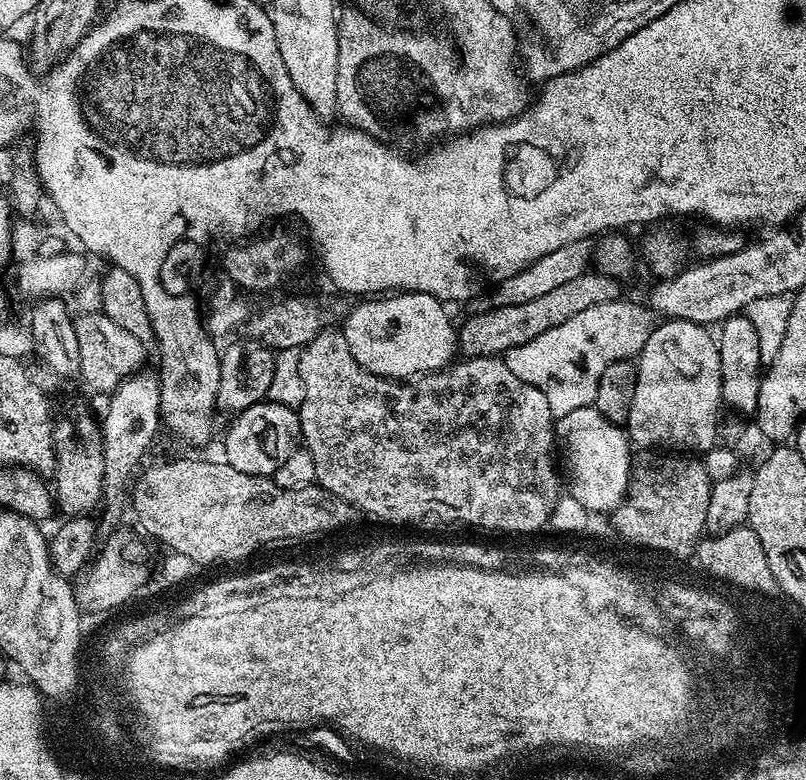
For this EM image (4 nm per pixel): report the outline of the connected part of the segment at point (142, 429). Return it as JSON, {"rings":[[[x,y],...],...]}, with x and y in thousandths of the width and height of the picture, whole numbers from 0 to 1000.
{"rings":[[[175,474],[160,482],[144,496],[143,503],[133,509],[134,524],[129,528],[127,538],[127,558],[129,573],[129,629],[127,650],[122,656],[122,682],[125,688],[133,690],[150,676],[149,665],[161,646],[161,622],[170,609],[169,594],[184,579],[184,573],[194,562],[194,553],[200,553],[201,540],[199,537],[199,485],[192,476]]]}

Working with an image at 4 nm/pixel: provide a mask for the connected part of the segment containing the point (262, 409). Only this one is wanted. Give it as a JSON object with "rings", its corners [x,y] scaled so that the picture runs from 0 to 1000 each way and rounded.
{"rings":[[[326,513],[294,529],[278,562],[278,590],[303,608],[339,612],[360,582],[371,573],[371,529],[352,518]]]}

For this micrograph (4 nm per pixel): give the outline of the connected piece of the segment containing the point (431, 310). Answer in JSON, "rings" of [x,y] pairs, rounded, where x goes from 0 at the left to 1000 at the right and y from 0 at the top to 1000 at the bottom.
{"rings":[[[498,374],[471,377],[465,382],[452,382],[433,394],[432,404],[424,412],[424,424],[439,464],[459,479],[478,482],[480,487],[510,488],[512,485],[545,477],[562,465],[568,451],[568,426],[561,421],[561,410],[550,388],[527,374]]]}

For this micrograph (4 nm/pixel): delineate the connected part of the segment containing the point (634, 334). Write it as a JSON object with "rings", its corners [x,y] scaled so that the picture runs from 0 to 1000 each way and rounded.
{"rings":[[[770,382],[762,387],[747,387],[742,392],[732,392],[732,397],[721,397],[697,413],[697,418],[687,418],[687,423],[677,423],[677,428],[667,428],[667,433],[658,433],[648,444],[638,444],[638,449],[625,453],[623,460],[633,476],[648,490],[658,490],[658,495],[667,495],[672,500],[677,515],[682,515],[682,526],[686,535],[694,536],[707,531],[707,526],[722,526],[733,523],[739,517],[742,505],[742,485],[763,462],[784,462],[793,458],[797,444],[801,444],[801,433],[814,421],[815,406],[808,395],[795,390],[783,390],[778,382]]]}

